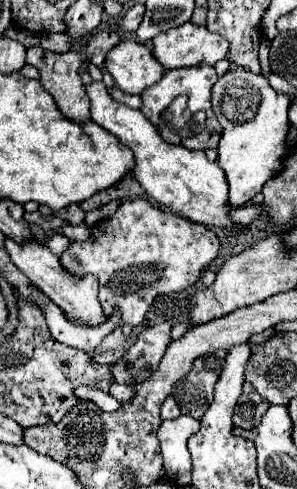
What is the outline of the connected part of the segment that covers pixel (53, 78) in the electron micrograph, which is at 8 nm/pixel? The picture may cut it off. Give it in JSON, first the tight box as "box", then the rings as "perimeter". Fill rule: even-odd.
{"box":[26,49,90,123],"perimeter":[[[28,49],[28,55],[26,55],[26,63],[28,65],[34,65],[38,71],[40,71],[40,83],[42,87],[48,89],[48,93],[54,95],[56,99],[56,105],[60,107],[60,111],[72,119],[72,121],[78,121],[78,123],[84,123],[88,121],[90,117],[90,99],[86,95],[86,89],[84,89],[84,83],[80,79],[80,65],[82,65],[82,55],[80,51],[68,51],[68,53],[54,53],[54,51],[42,51],[42,49]]]}

